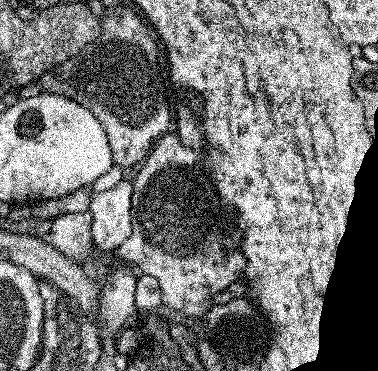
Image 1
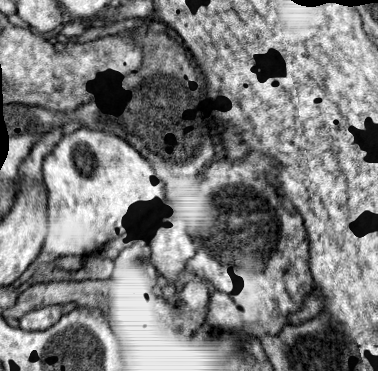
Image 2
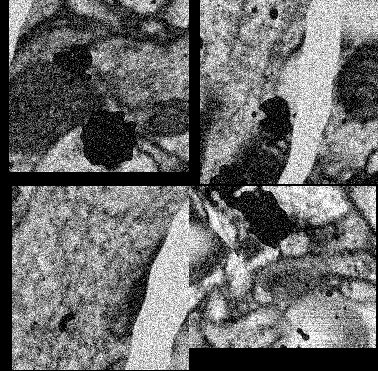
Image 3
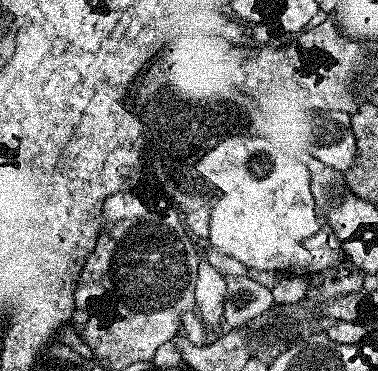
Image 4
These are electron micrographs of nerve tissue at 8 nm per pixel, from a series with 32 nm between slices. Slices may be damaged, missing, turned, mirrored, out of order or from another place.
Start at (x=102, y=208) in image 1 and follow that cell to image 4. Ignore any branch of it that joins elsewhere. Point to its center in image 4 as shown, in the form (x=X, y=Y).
(x=211, y=286)

